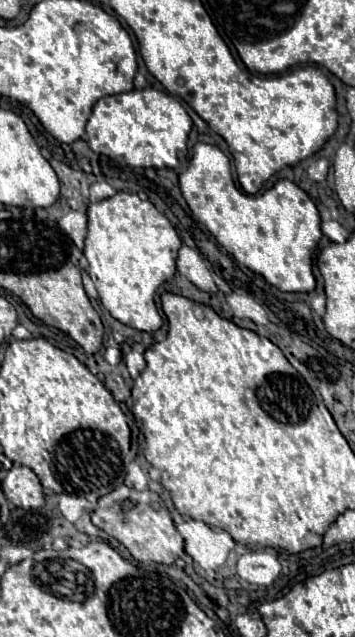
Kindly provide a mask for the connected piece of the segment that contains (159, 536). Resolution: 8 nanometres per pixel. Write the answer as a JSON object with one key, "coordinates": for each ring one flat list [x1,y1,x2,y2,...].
{"coordinates":[[120,485,112,493,98,499,92,513,92,523,110,537,118,539,136,561,172,565,176,559,186,555,182,537,178,537,178,531,164,501,152,491,136,491]]}

